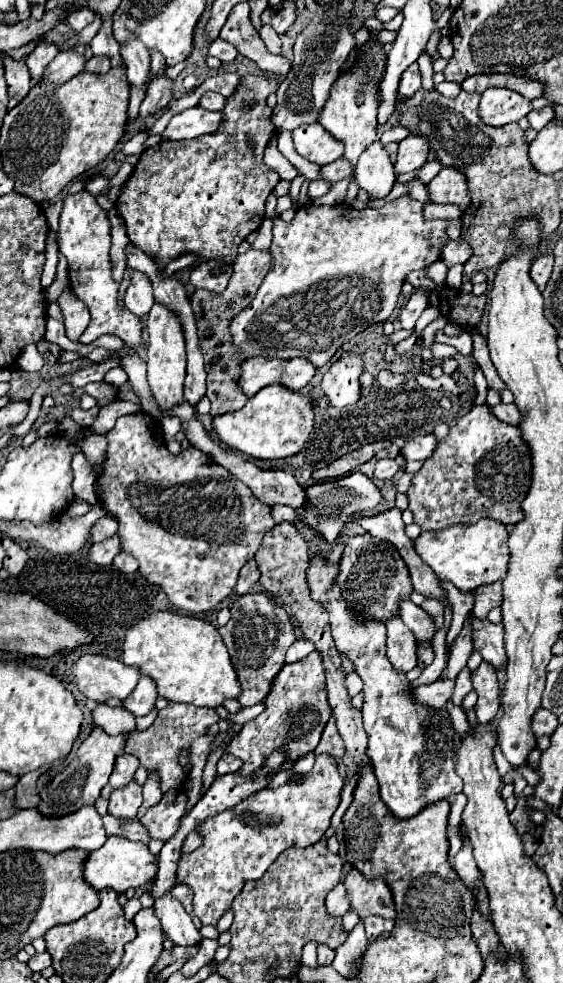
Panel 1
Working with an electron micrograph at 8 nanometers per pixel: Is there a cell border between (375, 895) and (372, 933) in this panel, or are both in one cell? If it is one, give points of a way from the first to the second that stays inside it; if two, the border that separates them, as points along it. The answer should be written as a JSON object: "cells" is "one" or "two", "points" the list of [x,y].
{"cells":"two","points":[[362,921],[363,919],[366,919],[368,916],[373,915],[394,919]]}

